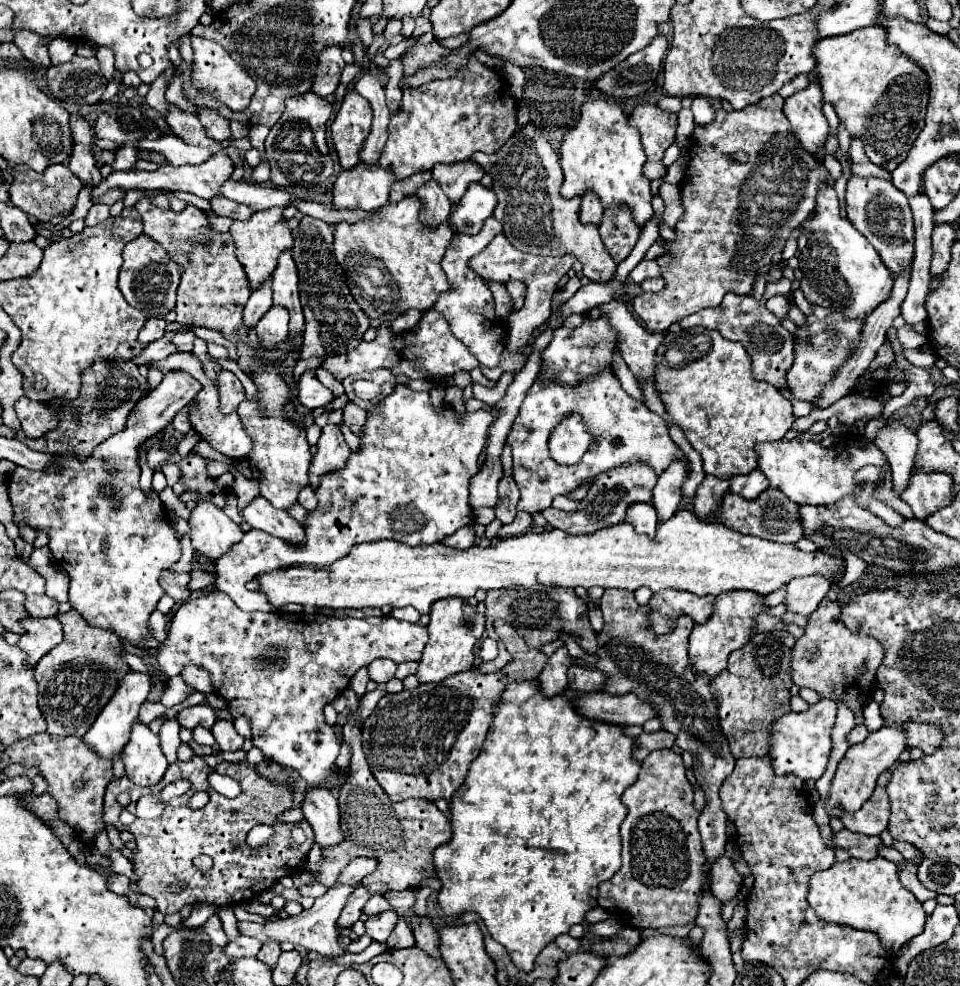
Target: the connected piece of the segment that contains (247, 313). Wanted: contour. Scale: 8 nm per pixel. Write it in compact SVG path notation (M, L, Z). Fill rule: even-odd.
M272 278L264 280L256 290L252 290L252 296L244 308L244 326L256 326L256 322L270 310L272 306Z

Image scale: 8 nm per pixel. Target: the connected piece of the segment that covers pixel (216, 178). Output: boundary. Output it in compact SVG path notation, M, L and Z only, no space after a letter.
M220 150L220 152L216 152L210 160L206 160L204 164L198 164L198 166L172 166L172 164L168 164L168 166L160 166L158 170L154 170L154 172L142 172L142 170L128 170L128 172L118 172L118 170L114 170L108 178L104 178L94 190L92 190L92 202L96 200L96 198L100 198L102 194L106 194L108 190L114 190L114 188L118 188L118 190L124 190L124 192L128 192L128 190L148 190L148 192L160 192L160 190L166 190L166 192L176 192L176 190L184 190L184 192L192 192L192 194L196 194L196 196L200 196L200 198L206 198L206 200L210 200L212 196L216 196L216 194L220 194L220 182L224 182L224 178L228 178L228 174L232 174L232 170L234 170L234 164L232 164L232 160L228 158L228 154L224 152L224 150Z

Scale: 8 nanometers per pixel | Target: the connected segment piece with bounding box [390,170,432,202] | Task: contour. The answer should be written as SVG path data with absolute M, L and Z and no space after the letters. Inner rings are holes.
M424 170L424 172L412 174L408 178L396 180L394 186L392 186L392 190L390 190L390 202L398 202L400 198L404 198L408 194L414 194L418 190L418 186L422 186L430 178L432 178L432 172L430 170Z

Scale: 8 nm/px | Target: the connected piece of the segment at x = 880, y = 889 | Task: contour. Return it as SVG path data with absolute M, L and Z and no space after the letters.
M882 856L872 860L848 858L834 862L828 870L814 872L810 876L808 904L812 910L830 924L842 924L850 928L870 930L880 934L880 940L890 952L898 952L900 946L924 930L924 908L902 886L898 878L898 866Z

